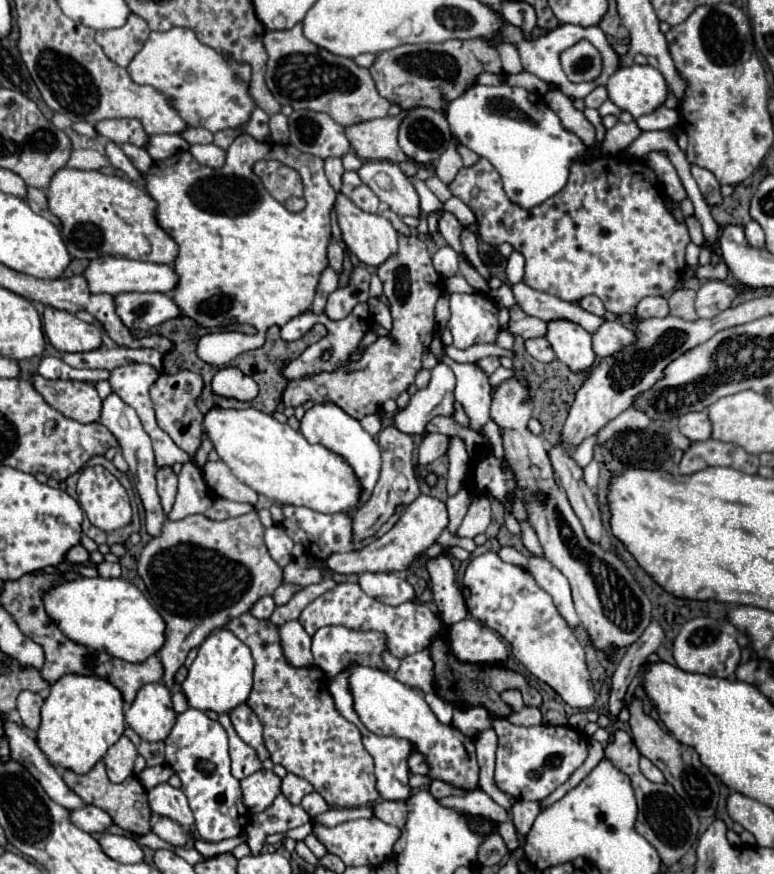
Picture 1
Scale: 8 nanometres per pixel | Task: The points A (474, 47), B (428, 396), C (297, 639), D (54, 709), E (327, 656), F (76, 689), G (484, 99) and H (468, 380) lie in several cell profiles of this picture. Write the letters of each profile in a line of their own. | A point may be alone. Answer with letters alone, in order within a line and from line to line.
A
B
C
D F
E
G
H

